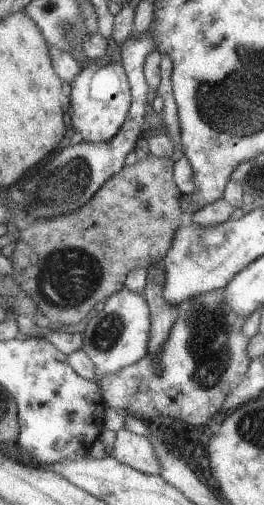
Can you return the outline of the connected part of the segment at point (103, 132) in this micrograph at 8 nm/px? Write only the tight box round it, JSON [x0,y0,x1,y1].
[66,60,130,143]

